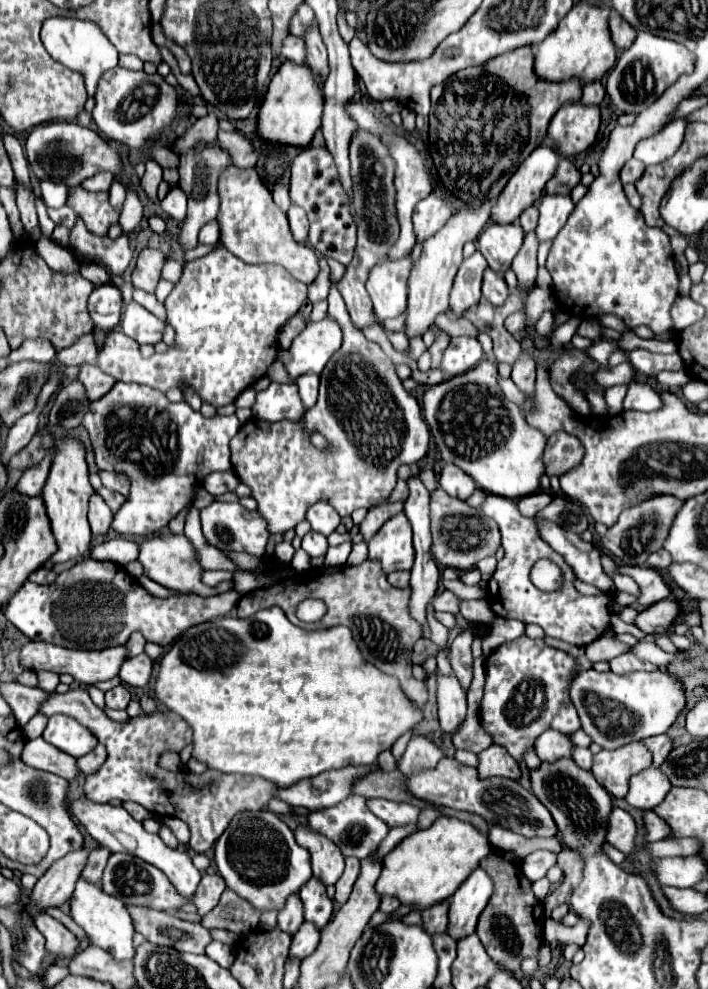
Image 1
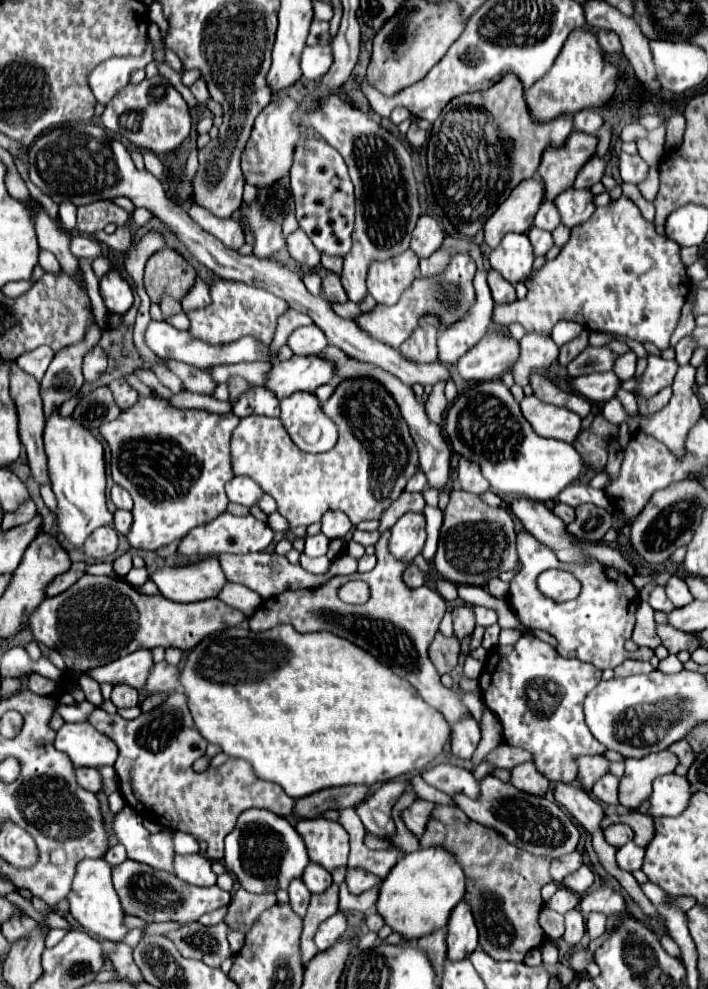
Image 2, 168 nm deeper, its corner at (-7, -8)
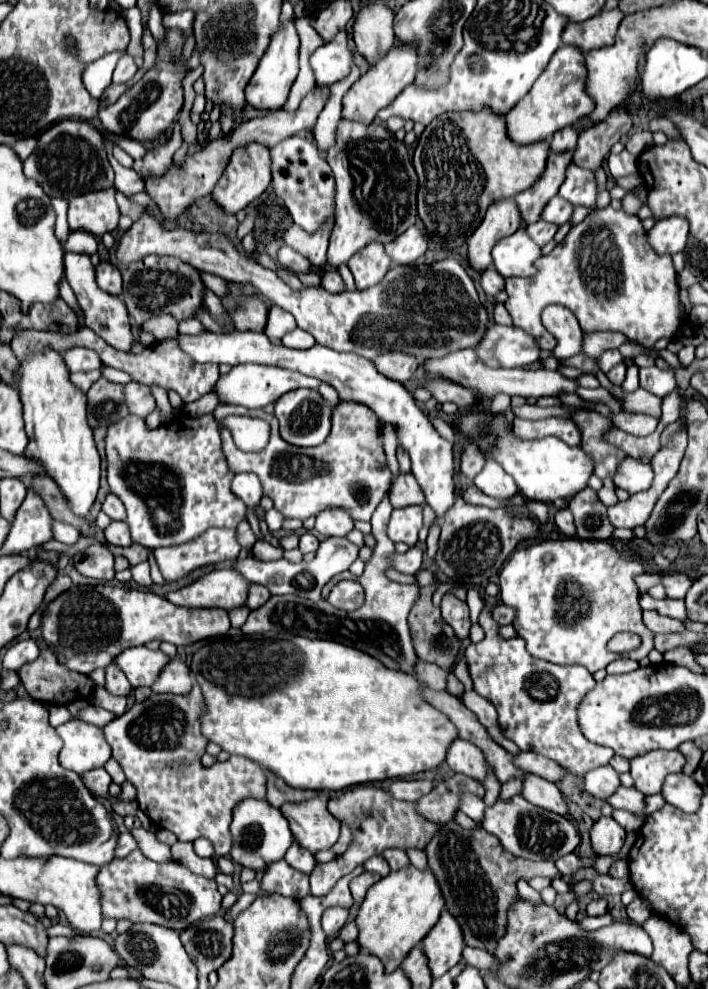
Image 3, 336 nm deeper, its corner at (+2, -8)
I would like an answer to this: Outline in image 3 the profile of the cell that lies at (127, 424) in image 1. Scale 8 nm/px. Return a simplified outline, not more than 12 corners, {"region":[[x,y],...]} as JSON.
{"region":[[211,414],[107,430],[135,544],[237,528]]}

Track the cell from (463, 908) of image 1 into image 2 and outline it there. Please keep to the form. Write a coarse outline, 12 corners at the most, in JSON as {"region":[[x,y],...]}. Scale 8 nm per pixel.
{"region":[[462,900],[450,914],[448,958],[462,960],[478,946],[472,908]]}

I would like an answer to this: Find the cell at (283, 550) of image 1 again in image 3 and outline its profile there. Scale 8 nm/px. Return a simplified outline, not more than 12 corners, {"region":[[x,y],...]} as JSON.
{"region":[[257,474],[233,478],[235,496],[246,505],[245,518],[263,539],[253,511],[263,497]]}

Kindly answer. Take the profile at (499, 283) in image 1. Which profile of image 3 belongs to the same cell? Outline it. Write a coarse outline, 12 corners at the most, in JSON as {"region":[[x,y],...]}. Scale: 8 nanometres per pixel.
{"region":[[493,266],[481,274],[487,296],[505,288],[505,278]]}

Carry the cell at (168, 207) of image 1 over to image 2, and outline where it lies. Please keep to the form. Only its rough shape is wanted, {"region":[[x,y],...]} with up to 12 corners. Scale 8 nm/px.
{"region":[[190,204],[186,212],[224,246],[238,250],[244,232],[236,220],[216,218]]}

